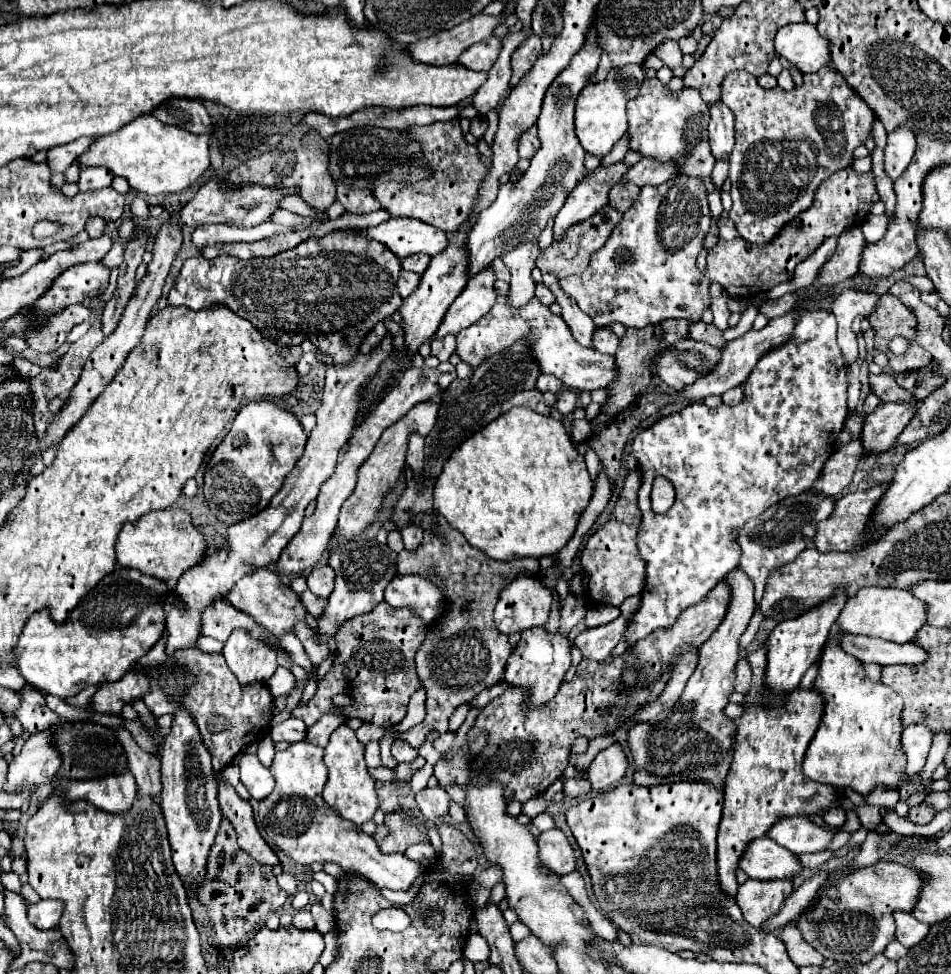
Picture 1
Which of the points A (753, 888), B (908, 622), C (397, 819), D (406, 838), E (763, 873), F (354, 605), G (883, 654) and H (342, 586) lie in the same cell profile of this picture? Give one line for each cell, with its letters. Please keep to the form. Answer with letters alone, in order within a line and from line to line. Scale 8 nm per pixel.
A
B
C D
E
F H
G

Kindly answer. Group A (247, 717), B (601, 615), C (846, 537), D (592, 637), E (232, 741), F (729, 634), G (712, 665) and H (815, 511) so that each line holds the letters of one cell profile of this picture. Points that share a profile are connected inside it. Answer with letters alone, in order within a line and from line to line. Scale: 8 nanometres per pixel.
A E
B
C
D
F G
H

